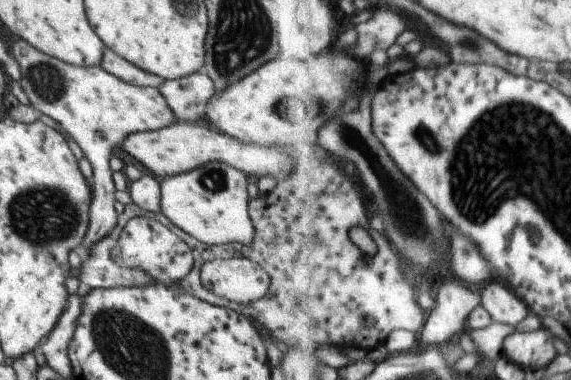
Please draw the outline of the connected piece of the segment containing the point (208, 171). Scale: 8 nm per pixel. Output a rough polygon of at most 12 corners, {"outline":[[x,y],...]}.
{"outline":[[209,164],[160,183],[161,212],[205,244],[253,246],[239,168]]}

